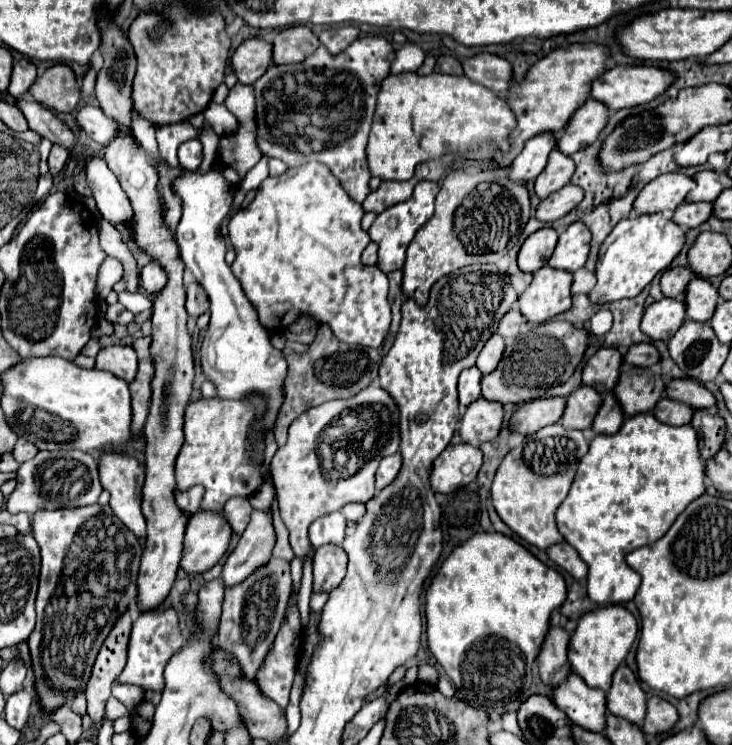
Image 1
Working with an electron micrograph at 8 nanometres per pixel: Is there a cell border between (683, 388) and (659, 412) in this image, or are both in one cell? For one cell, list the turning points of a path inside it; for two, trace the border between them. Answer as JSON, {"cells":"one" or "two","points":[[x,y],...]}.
{"cells":"two","points":[[664,396],[668,397],[669,399],[673,399],[673,401],[685,403],[685,405],[693,407],[694,410]]}

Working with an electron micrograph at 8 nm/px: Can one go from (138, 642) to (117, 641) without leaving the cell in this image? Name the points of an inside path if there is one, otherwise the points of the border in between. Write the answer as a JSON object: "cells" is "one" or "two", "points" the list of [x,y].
{"cells":"two","points":[[116,682],[117,677],[121,675],[127,662],[128,636],[130,636],[131,634],[131,627],[133,621]]}

